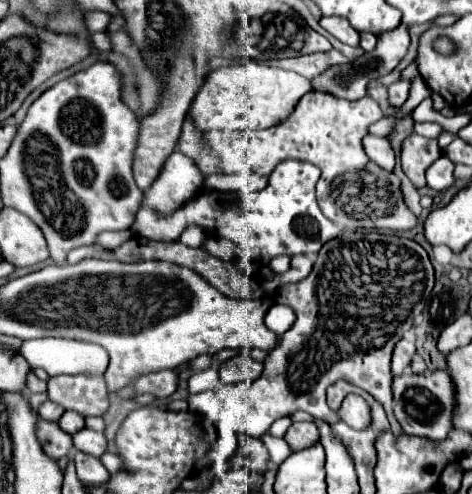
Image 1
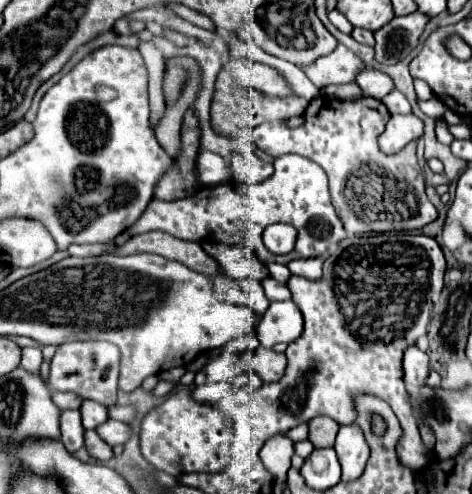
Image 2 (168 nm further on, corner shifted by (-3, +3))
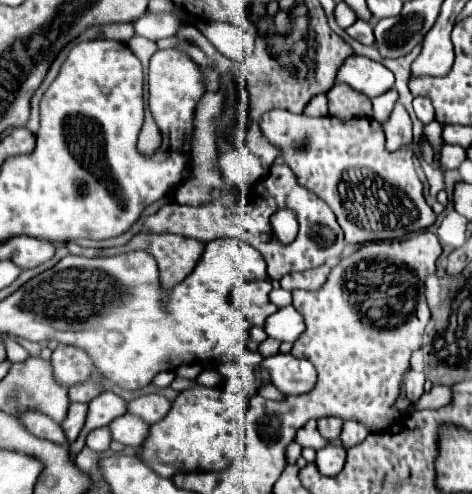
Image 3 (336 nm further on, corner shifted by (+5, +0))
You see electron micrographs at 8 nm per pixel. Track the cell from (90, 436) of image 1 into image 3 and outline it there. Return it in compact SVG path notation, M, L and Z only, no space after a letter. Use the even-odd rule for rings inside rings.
M128 413L114 419L108 427L110 427L110 435L114 441L122 445L130 445L130 447L138 447L148 435L148 425L142 419L128 415Z

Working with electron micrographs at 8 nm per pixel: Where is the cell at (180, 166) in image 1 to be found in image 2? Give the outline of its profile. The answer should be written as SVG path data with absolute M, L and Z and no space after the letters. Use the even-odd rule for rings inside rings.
M200 150L198 162L196 162L196 174L202 184L220 184L220 182L232 180L228 160L208 150Z

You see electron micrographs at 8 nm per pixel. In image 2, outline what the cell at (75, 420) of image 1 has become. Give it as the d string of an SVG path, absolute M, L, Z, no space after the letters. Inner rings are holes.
M84 400L80 412L82 412L82 424L86 430L94 430L108 420L108 406L94 400Z

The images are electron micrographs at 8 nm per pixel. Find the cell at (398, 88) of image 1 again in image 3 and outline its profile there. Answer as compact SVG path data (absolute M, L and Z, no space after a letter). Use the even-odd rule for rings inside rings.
M396 103L390 119L386 121L384 133L386 133L388 151L396 151L404 145L412 145L412 121L408 111L400 103Z

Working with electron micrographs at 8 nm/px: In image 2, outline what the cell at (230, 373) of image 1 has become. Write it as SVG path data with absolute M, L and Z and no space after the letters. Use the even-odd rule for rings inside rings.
M262 346L256 348L252 354L244 354L240 358L242 372L254 370L254 372L258 372L258 376L264 382L278 382L284 376L286 364L288 364L286 354L278 354L274 350L262 348Z

